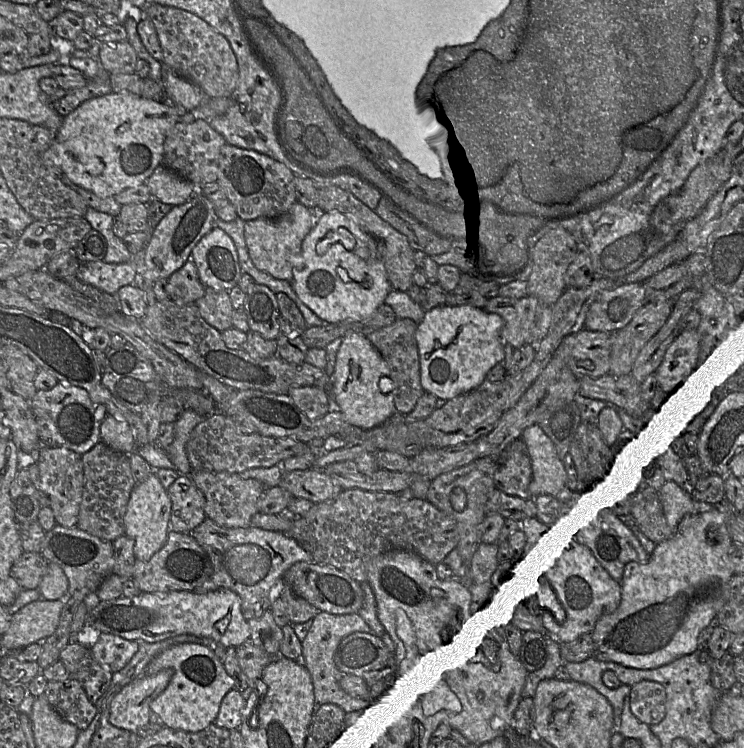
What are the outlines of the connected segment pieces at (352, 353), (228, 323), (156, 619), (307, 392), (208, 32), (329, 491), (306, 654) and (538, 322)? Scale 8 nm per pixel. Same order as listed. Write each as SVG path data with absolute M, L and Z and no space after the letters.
M348 332L343 336L342 343L336 356L333 373L333 386L336 404L347 422L360 428L370 429L383 424L395 415L393 391L390 393L381 392L379 386L380 379L386 376L390 377L389 374L390 370L386 361L369 341L367 336L356 332Z
M206 287L204 295L196 301L196 304L205 321L220 332L233 327L234 309L229 291Z
M226 588L205 594L195 591L141 592L132 597L102 601L88 611L86 628L139 643L154 643L181 634L191 634L212 639L227 648L238 647L251 635L248 620L243 616L241 598Z
M314 386L292 387L287 395L311 420L321 418L329 412L329 396L321 388Z
M150 4L143 17L154 25L163 54L163 65L197 85L207 98L232 96L238 82L238 64L229 41L197 15L161 4Z
M316 469L284 473L279 486L294 498L306 499L314 504L332 499L343 490L330 476Z
M319 612L312 620L309 632L302 642L303 662L311 674L314 696L315 712L324 704L339 706L348 715L364 716L373 712L376 705L372 701L363 701L347 694L340 686L342 676L347 675L341 672L335 665L334 654L340 641L347 635L355 632L374 634L365 620L358 614L332 614Z
M497 296L488 300L484 310L503 318L501 337L504 345L510 345L513 349L537 345L546 337L552 322L552 306L533 296Z

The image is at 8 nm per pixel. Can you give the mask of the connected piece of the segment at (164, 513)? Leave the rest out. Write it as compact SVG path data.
M156 472L132 490L125 515L125 535L133 541L135 556L138 560L147 561L166 543L170 528L171 499L167 489L161 484Z

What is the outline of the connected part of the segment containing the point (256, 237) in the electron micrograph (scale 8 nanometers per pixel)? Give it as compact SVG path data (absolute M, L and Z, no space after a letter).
M296 201L286 214L278 218L246 221L244 238L255 267L274 278L291 282L294 270L303 267L302 243L313 228L317 214L318 210L312 210Z

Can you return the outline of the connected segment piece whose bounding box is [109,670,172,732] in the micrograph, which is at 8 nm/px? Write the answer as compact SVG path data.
M171 670L143 675L126 685L110 704L110 723L120 729L137 732L150 724L150 704L168 686Z

